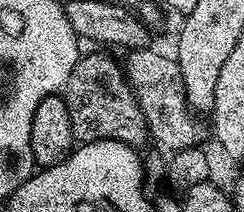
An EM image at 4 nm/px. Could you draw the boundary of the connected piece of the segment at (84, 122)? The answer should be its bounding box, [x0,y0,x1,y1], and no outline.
[62,53,150,147]

